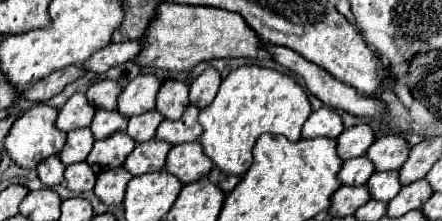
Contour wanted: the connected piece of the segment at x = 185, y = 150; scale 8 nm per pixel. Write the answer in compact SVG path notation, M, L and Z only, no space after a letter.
M192 141L172 147L168 151L164 169L170 171L174 177L178 177L182 185L188 185L192 181L206 177L212 169L212 161L204 155L200 143Z

